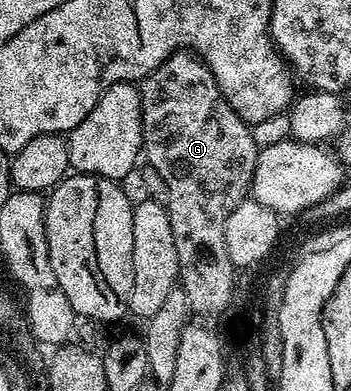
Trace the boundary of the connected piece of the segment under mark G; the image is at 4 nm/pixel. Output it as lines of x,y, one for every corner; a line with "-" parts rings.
182,50
171,54
162,62
156,70
149,73
139,84
141,90
141,125
143,134
141,142
143,145
143,156
147,161
148,167
154,168
163,176
164,182
170,190
170,202
167,205
169,217
171,218
171,234
175,234
175,254
179,254
179,288
180,291
187,294
190,311
199,318
209,318
205,316
226,315
226,300
229,299
229,265
231,265
230,256
227,254
227,218
231,218
231,210
239,206
250,195
250,188
253,184
253,175
256,170
256,160
259,147
253,137
253,129
245,123
239,114
227,102
227,98
219,90
219,82
215,82
215,74
211,74
208,64
200,56
188,51

